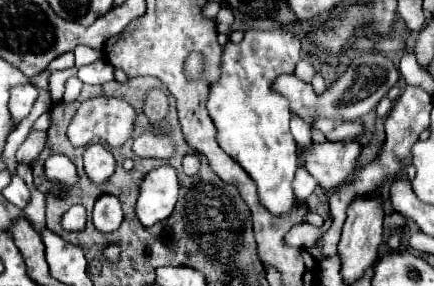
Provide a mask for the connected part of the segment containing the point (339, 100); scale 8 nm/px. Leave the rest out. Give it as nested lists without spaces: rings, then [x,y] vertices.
[[[363,51],[351,61],[351,65],[343,73],[343,77],[337,83],[333,83],[333,87],[329,87],[323,95],[315,95],[313,87],[309,83],[303,83],[295,75],[277,79],[275,89],[281,91],[289,99],[291,111],[301,115],[307,123],[311,119],[321,119],[321,117],[331,117],[337,121],[355,121],[355,119],[365,117],[371,111],[375,111],[381,97],[387,95],[387,91],[399,81],[399,77],[401,77],[399,69],[395,67],[395,63],[389,57]]]

